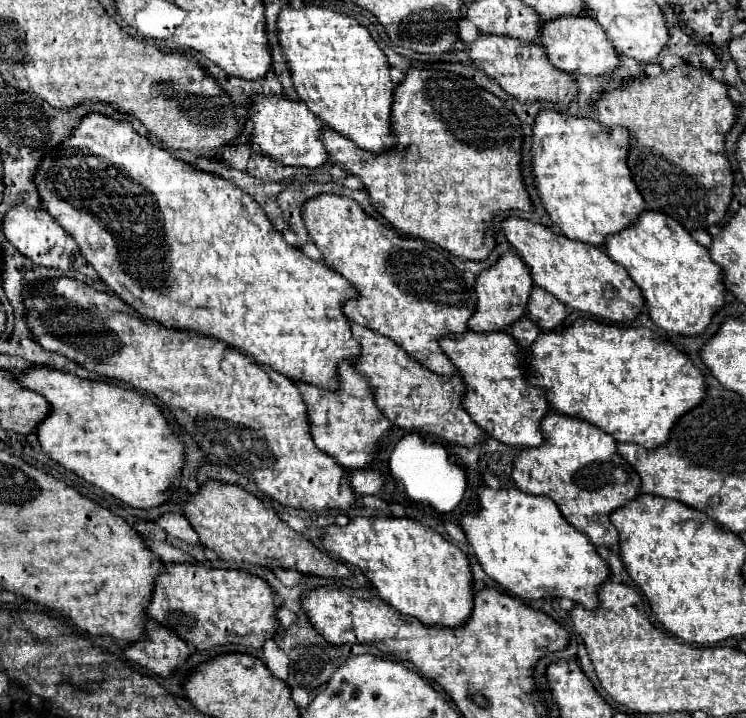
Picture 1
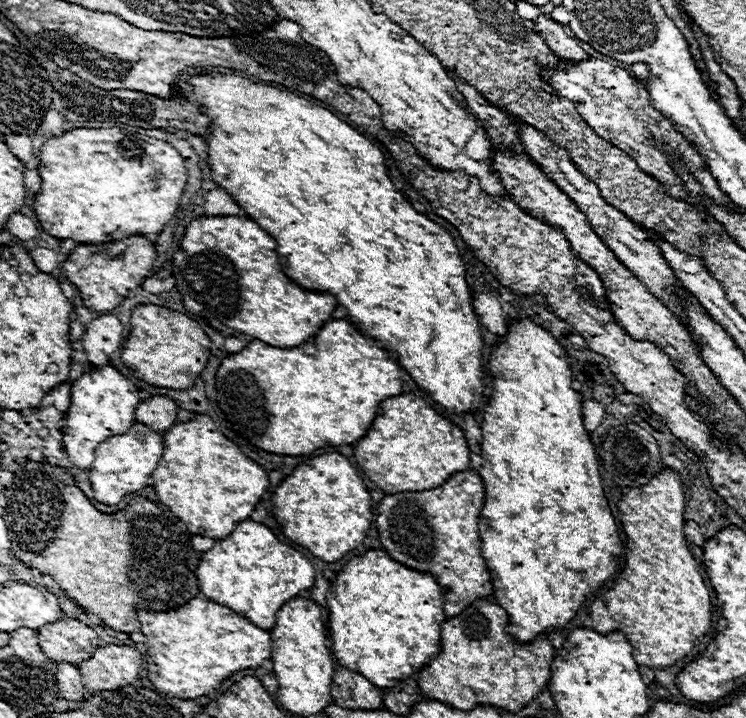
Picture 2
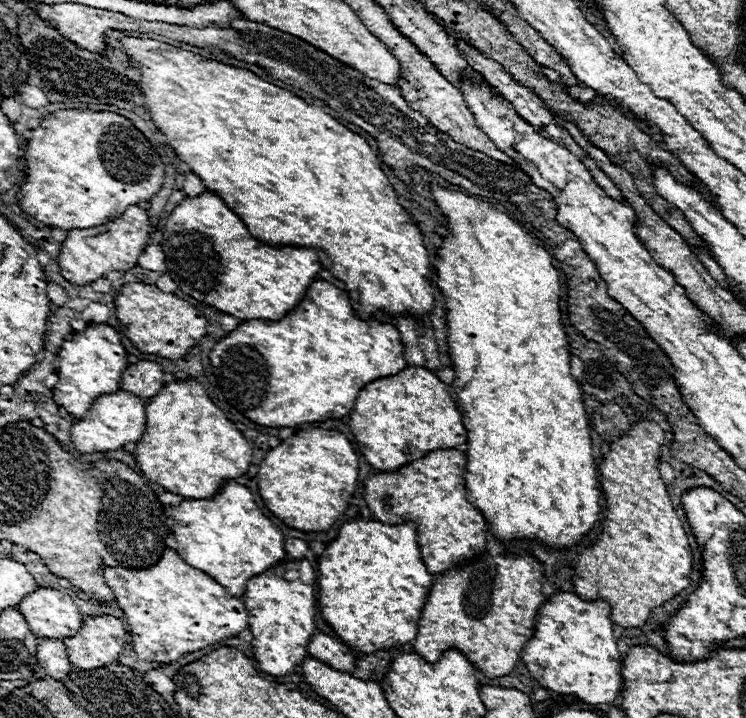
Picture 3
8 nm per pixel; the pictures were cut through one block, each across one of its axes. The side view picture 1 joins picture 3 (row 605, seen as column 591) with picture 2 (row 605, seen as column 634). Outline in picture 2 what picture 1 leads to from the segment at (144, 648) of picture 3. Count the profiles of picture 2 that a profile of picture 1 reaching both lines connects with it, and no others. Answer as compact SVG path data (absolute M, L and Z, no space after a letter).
M194 598L178 610L154 614L140 610L138 620L148 640L148 678L164 694L194 700L214 692L228 676L246 668L260 668L272 658L270 634L226 606Z

